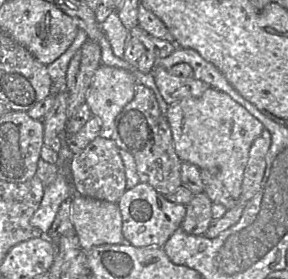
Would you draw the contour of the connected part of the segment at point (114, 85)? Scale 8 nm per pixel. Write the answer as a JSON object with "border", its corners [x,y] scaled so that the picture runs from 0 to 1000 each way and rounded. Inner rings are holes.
{"border":[[[351,233],[330,258],[295,369],[347,430],[351,487],[378,495],[403,419],[472,337],[469,251]]]}

